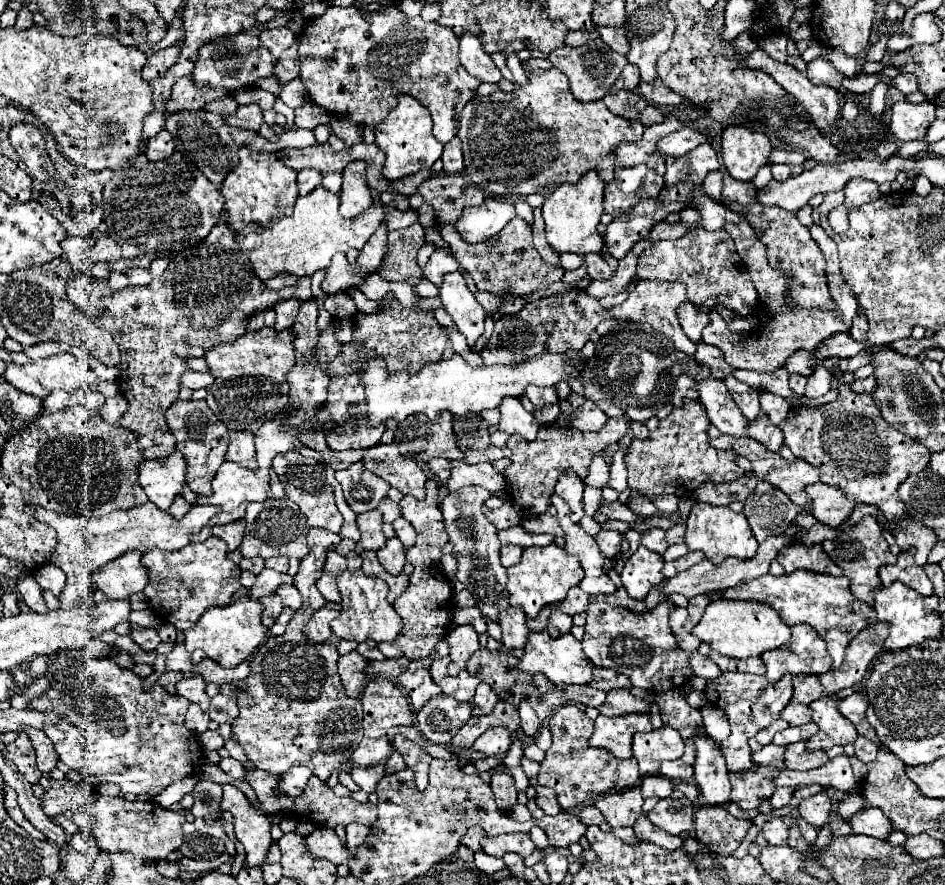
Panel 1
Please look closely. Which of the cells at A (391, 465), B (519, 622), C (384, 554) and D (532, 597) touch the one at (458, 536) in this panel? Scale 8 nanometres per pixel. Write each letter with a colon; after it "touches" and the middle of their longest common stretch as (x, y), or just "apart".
A: apart
B: touches (500, 611)
C: apart
D: touches (507, 587)

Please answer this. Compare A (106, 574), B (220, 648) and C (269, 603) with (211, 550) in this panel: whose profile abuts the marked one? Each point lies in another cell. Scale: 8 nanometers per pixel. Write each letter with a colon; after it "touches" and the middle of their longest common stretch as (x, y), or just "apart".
A: touches (146, 572)
B: touches (204, 613)
C: apart

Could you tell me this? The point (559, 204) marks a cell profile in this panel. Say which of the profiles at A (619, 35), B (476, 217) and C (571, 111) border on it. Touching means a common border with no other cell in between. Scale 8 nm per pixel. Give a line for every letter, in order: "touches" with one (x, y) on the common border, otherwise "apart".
A: apart
B: apart
C: touches (579, 179)

